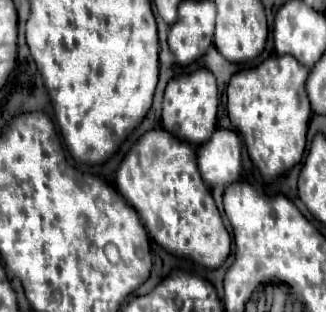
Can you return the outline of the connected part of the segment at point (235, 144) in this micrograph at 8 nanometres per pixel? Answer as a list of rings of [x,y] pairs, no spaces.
[[[218,127],[212,137],[198,145],[198,169],[206,185],[228,185],[242,175],[242,143],[236,131]]]

